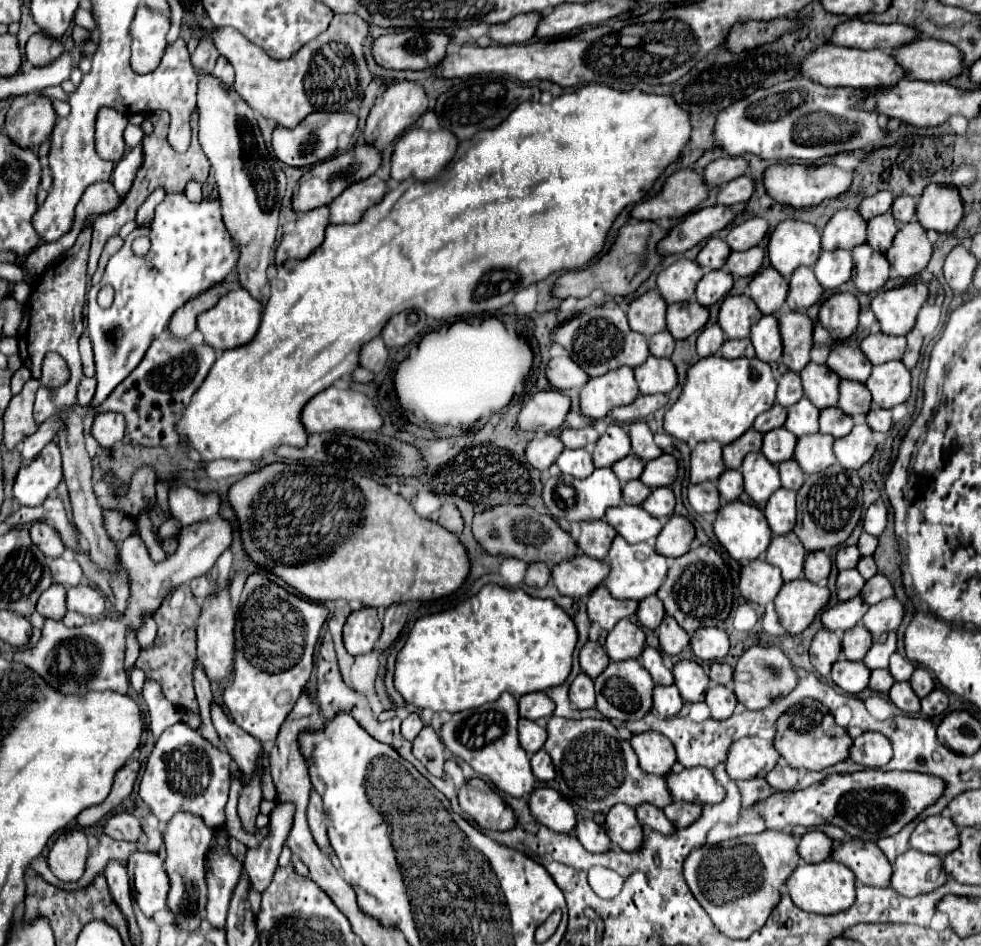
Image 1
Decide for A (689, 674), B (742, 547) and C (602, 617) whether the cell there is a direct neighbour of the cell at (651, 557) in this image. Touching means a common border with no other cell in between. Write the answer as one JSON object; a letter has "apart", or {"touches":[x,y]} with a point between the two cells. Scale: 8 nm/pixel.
{"A":"apart","B":"apart","C":{"touches":[618,598]}}

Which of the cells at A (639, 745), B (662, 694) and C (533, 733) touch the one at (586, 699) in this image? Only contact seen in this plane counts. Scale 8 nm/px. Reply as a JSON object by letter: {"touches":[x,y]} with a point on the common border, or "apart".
{"A":"apart","B":"apart","C":"apart"}

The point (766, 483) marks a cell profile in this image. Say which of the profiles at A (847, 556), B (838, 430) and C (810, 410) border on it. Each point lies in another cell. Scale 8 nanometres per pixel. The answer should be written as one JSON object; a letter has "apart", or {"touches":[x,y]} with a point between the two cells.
{"A":"apart","B":"apart","C":"apart"}

